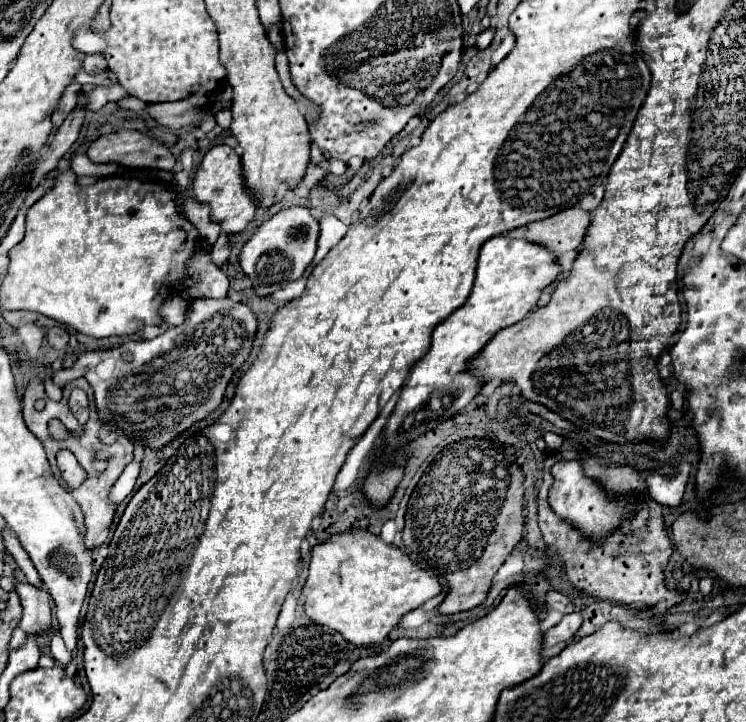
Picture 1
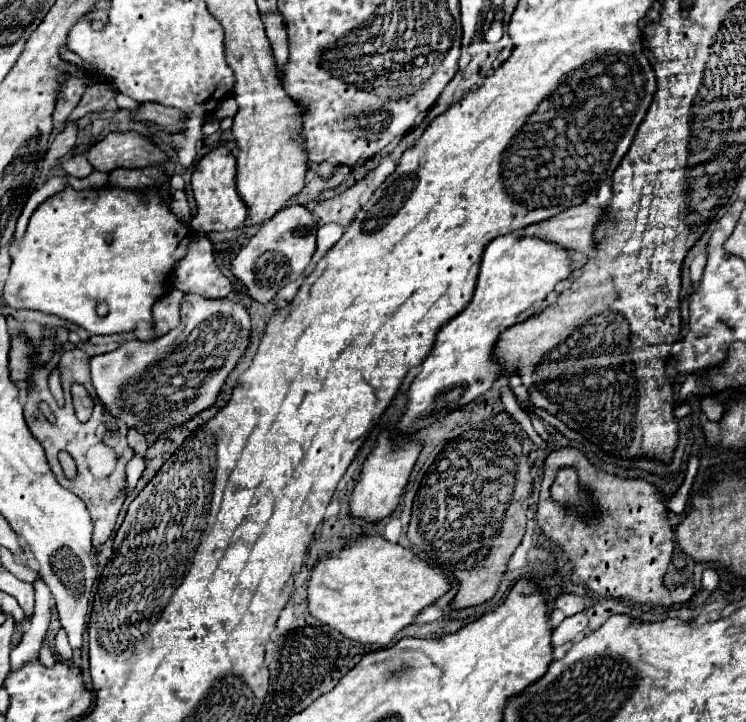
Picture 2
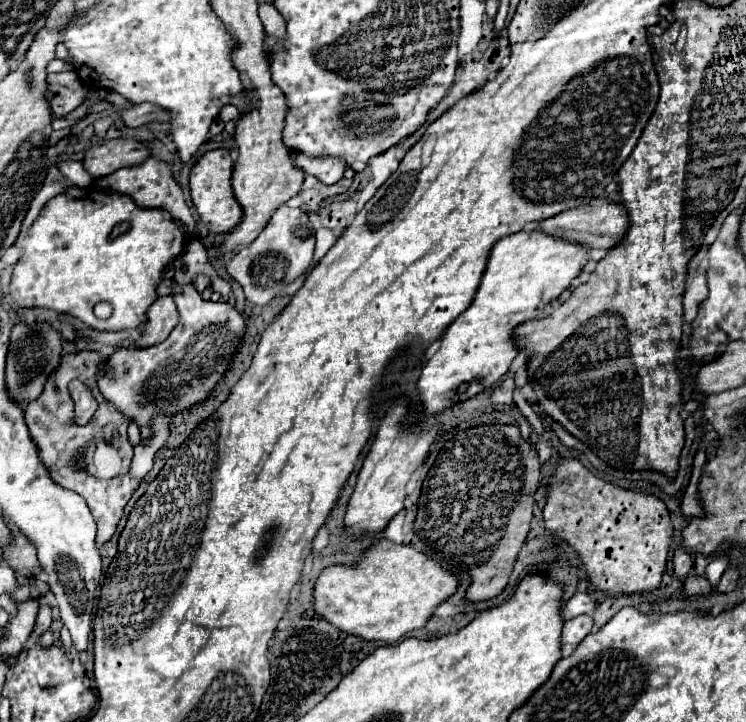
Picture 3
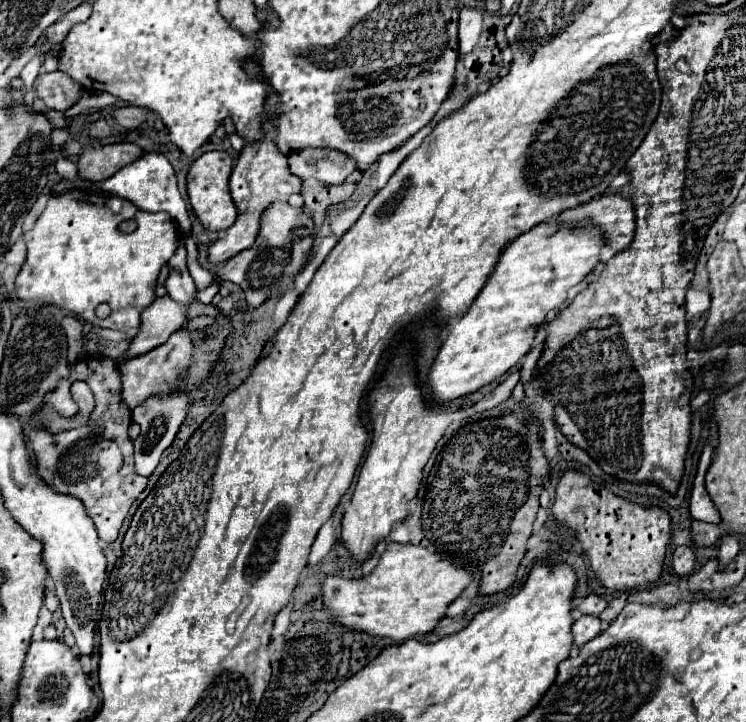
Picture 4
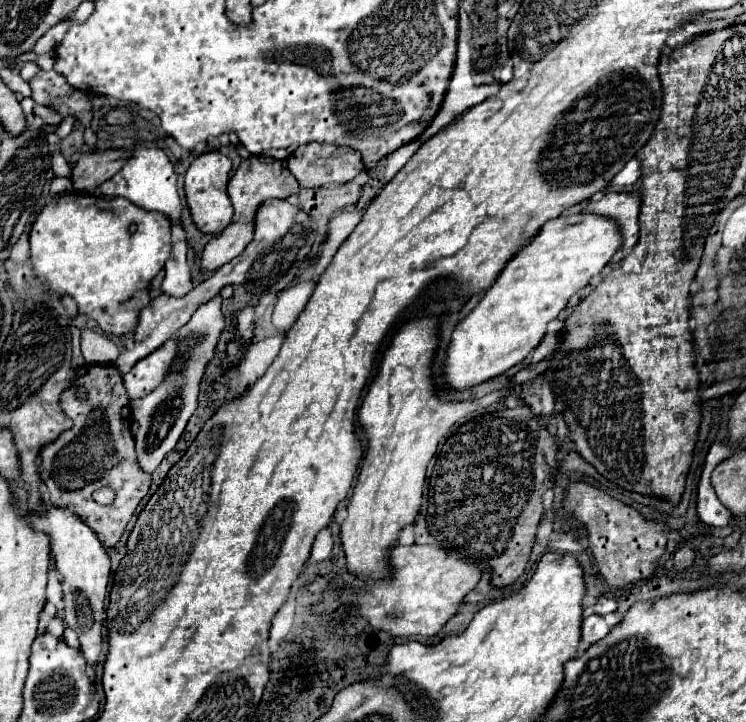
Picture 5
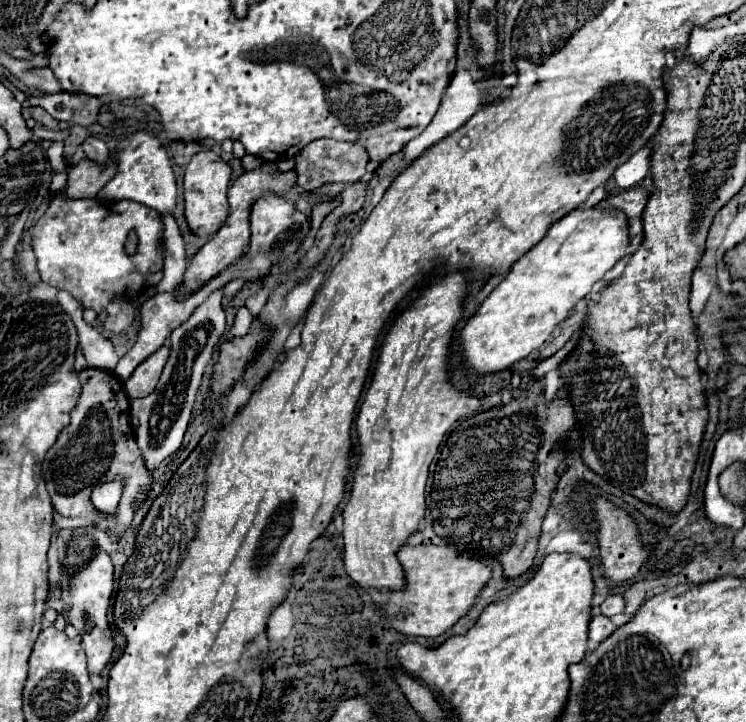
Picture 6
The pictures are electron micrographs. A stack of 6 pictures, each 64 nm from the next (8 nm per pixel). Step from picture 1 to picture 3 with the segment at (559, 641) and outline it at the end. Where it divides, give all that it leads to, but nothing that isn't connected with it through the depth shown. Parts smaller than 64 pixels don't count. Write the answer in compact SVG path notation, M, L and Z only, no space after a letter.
M582 614L582 616L576 616L572 620L566 620L564 622L564 630L562 630L562 636L560 636L560 642L562 642L562 657L566 658L572 655L572 652L578 646L578 642L588 636L592 632L592 618L588 614Z

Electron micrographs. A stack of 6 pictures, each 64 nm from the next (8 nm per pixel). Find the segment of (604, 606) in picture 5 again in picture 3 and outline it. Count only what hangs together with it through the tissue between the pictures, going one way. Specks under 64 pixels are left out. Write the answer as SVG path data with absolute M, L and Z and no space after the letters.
M574 594L570 600L566 600L564 608L568 610L570 616L578 616L578 614L592 614L596 608L596 600L592 600L588 594Z

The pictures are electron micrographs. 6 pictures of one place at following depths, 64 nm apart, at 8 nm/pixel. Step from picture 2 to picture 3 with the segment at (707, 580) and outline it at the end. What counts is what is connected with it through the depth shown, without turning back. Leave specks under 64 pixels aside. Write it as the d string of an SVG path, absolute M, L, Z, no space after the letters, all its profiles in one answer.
M720 556L720 558L714 558L708 566L706 566L706 580L712 584L712 586L716 586L718 584L718 580L720 580L720 576L722 576L722 572L726 570L728 567L728 558L726 556Z

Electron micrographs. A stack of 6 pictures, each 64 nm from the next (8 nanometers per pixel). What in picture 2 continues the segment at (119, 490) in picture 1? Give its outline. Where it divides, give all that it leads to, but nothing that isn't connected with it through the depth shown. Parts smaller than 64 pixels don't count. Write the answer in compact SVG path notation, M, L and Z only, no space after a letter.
M134 456L128 462L128 466L126 466L126 484L124 484L124 492L122 492L124 496L136 488L136 482L138 482L140 474L144 472L144 468L146 468L146 462L140 456Z

